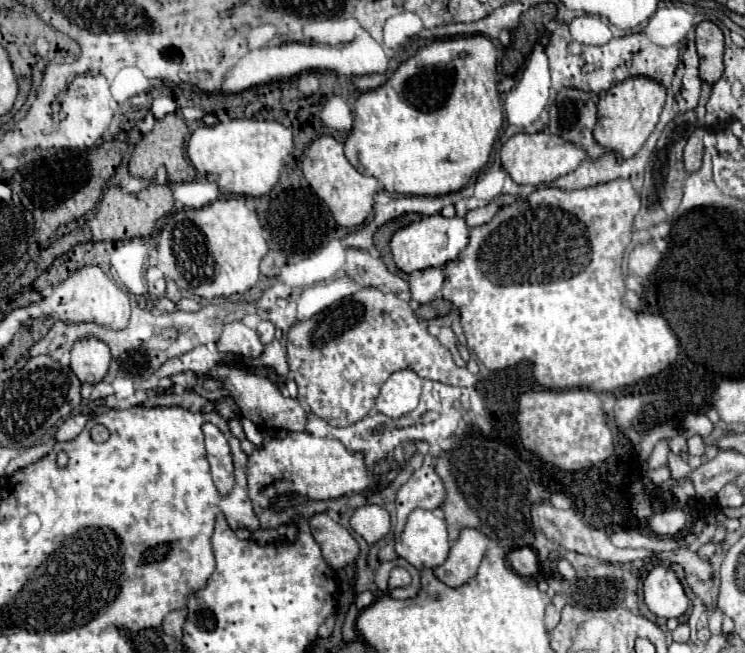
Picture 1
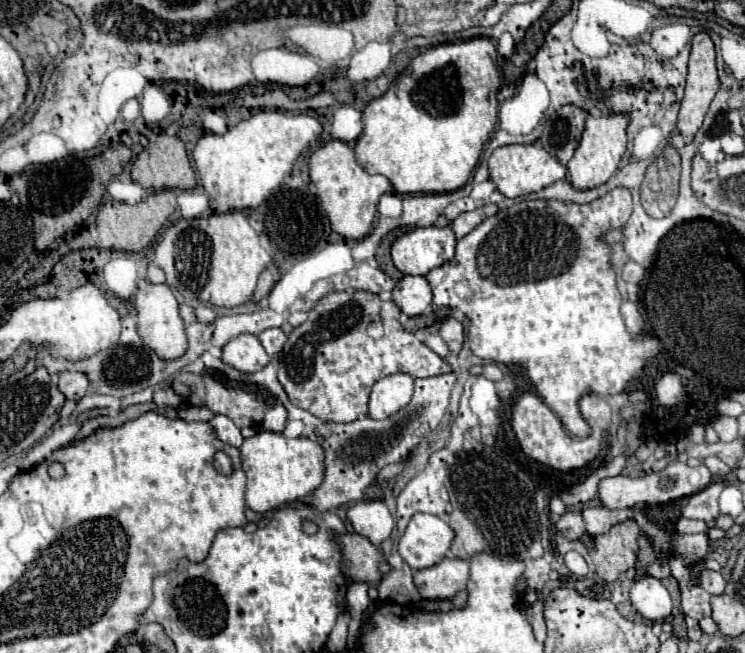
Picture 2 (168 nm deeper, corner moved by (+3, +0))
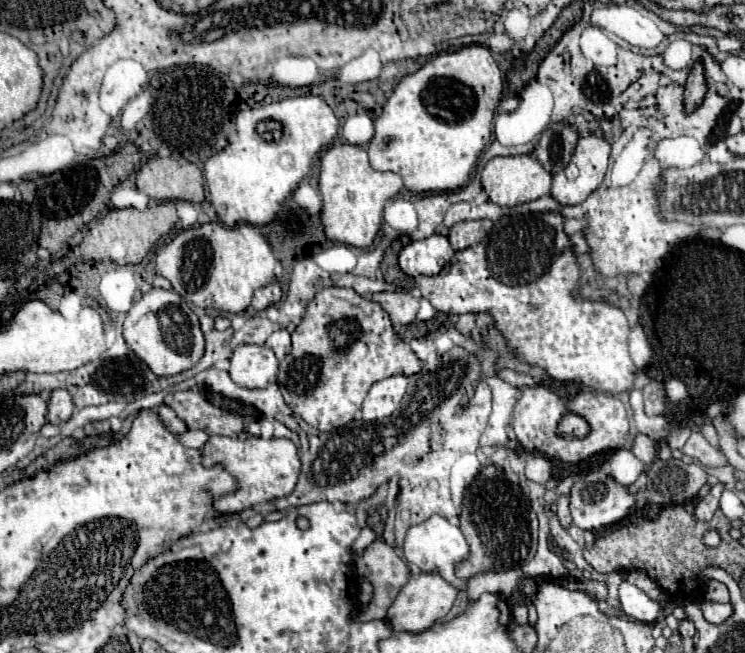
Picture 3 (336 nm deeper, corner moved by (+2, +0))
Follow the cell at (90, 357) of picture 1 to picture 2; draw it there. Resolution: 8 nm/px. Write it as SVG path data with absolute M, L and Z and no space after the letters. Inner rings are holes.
M62 372L58 376L58 388L68 400L80 400L88 392L88 376L84 372Z

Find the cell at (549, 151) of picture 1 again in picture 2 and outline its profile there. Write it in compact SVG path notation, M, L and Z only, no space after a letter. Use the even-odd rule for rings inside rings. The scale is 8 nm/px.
M538 140L532 144L508 144L508 146L496 148L488 160L488 168L490 168L490 180L508 198L538 192L538 190L550 186L552 182L566 178L566 172L568 172L564 168L564 164L560 164L556 160L556 156L552 156L544 148L540 148Z

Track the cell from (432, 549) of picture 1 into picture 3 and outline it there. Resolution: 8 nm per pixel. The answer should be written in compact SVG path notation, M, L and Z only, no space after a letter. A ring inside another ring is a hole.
M431 516L423 524L409 528L405 544L403 544L403 552L405 552L407 562L419 566L423 572L437 572L443 576L443 580L447 580L455 588L466 591L467 583L455 576L455 566L461 560L469 558L469 546L467 546L463 532L457 526L449 524L443 516Z

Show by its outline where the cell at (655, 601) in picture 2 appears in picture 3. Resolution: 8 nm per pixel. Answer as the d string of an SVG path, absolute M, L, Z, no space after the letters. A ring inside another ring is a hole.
M625 580L619 584L619 602L627 616L647 624L655 622L661 616L661 610L665 608L665 596L661 598L661 602L653 602L643 590Z

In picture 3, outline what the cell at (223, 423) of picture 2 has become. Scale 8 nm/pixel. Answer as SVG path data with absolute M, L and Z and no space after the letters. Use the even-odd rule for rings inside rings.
M187 430L183 434L177 434L177 440L181 440L181 444L185 444L187 448L201 448L207 442L207 434L201 430Z

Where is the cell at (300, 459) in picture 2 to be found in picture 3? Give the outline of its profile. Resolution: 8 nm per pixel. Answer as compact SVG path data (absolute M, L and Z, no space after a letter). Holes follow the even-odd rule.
M211 436L205 446L203 446L203 464L213 466L221 464L235 480L237 480L237 490L213 498L213 506L219 514L235 514L241 512L253 504L259 502L271 502L275 498L289 496L297 484L299 470L301 470L301 460L297 456L297 448L291 440L287 438L227 438L227 436Z

